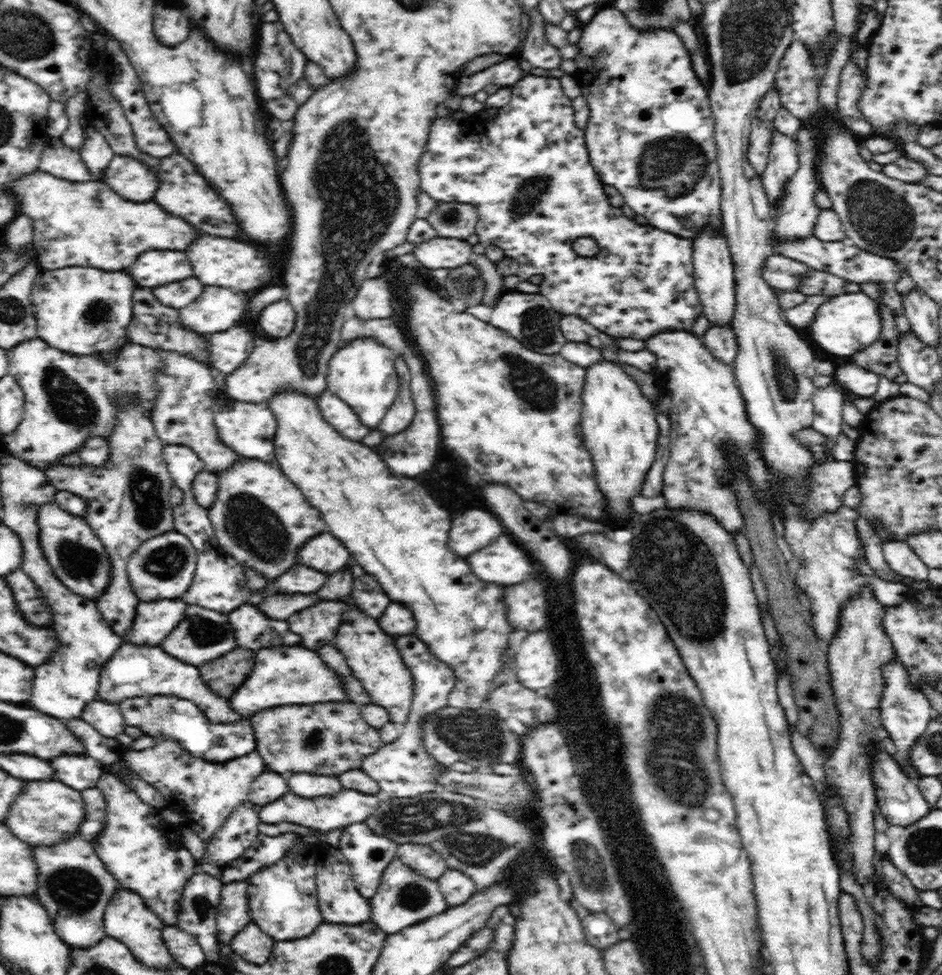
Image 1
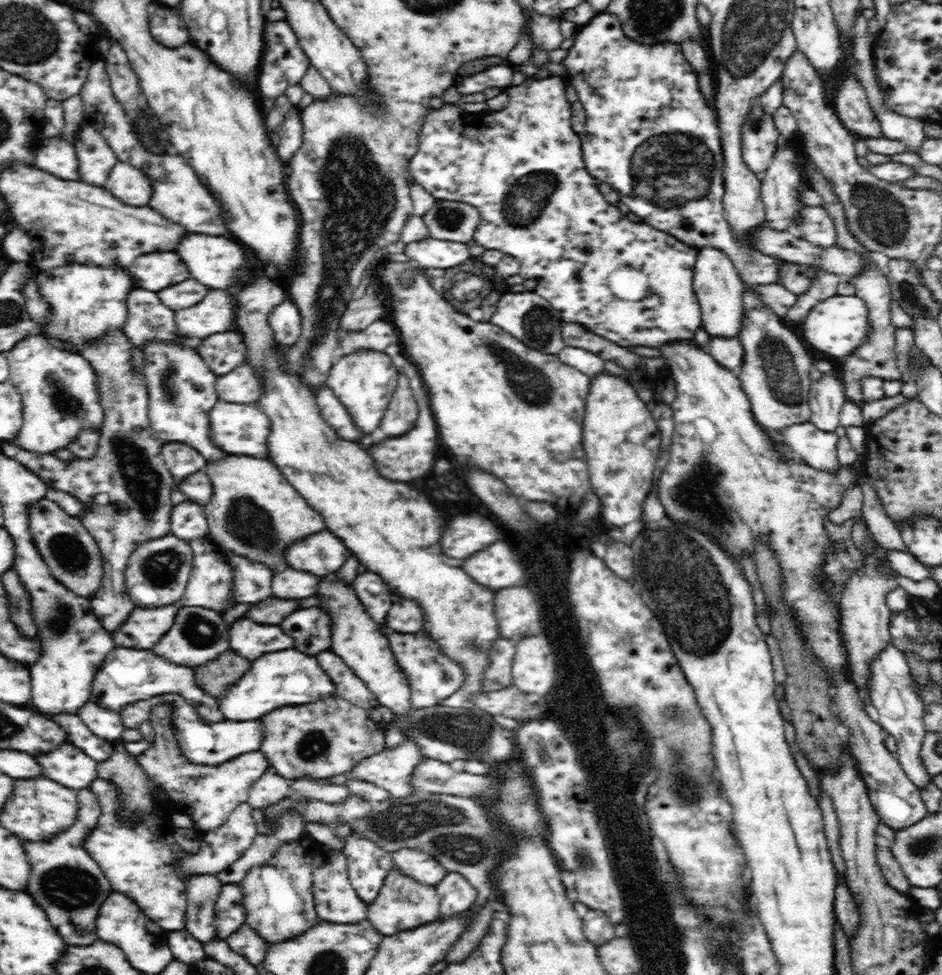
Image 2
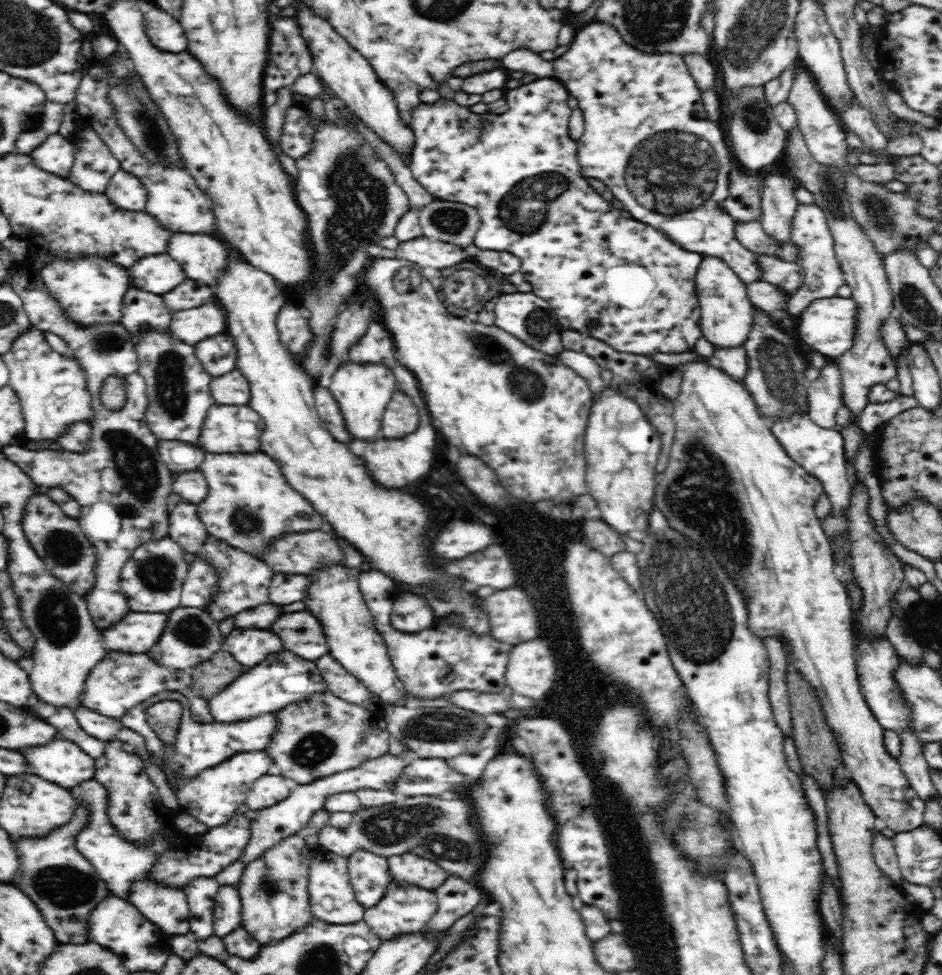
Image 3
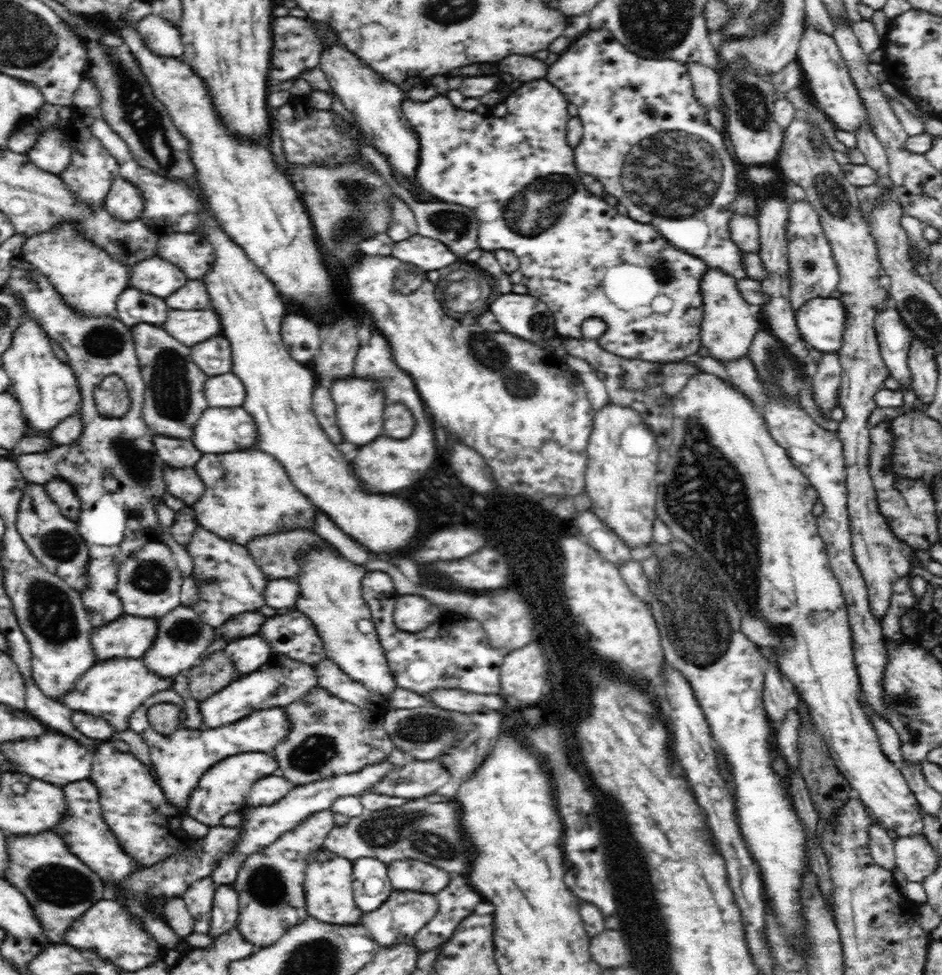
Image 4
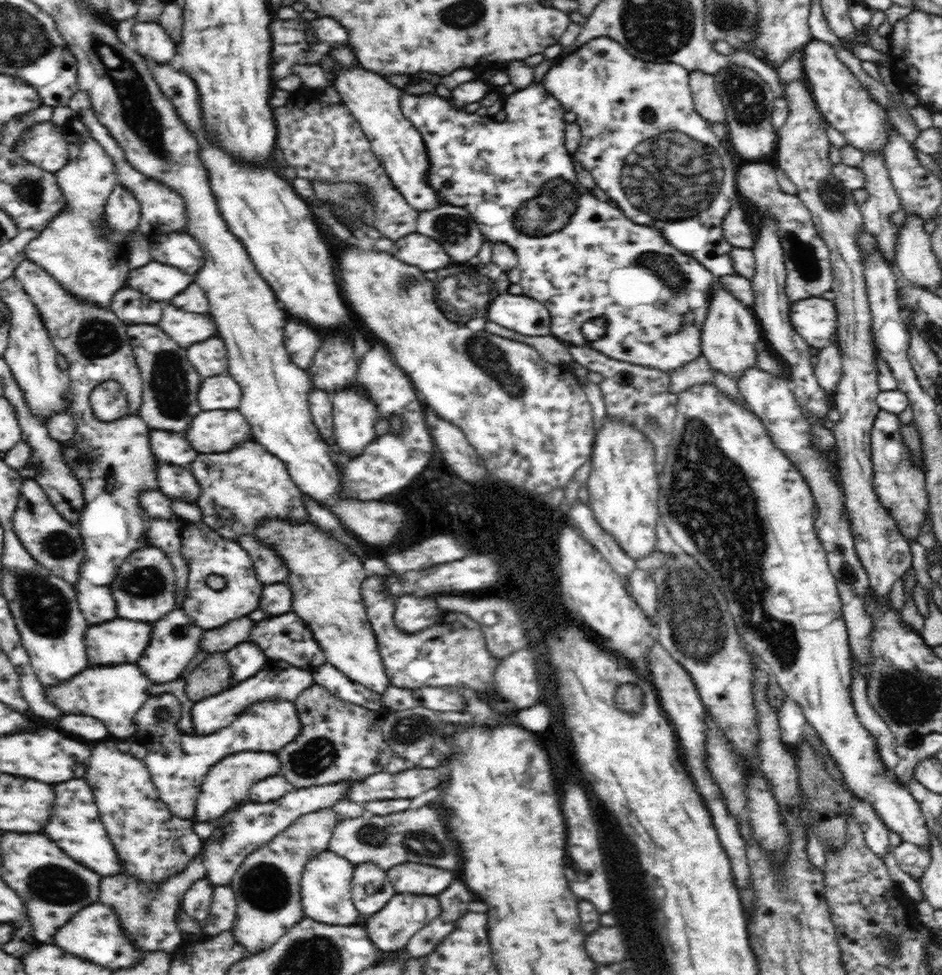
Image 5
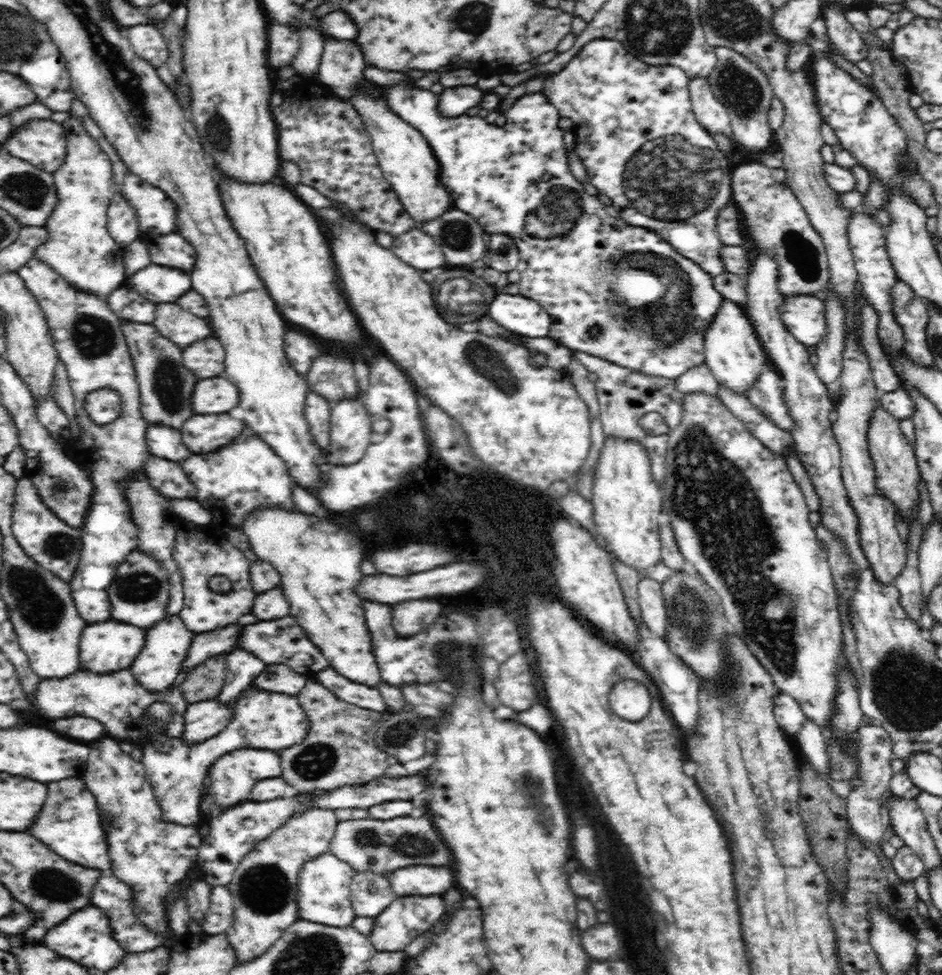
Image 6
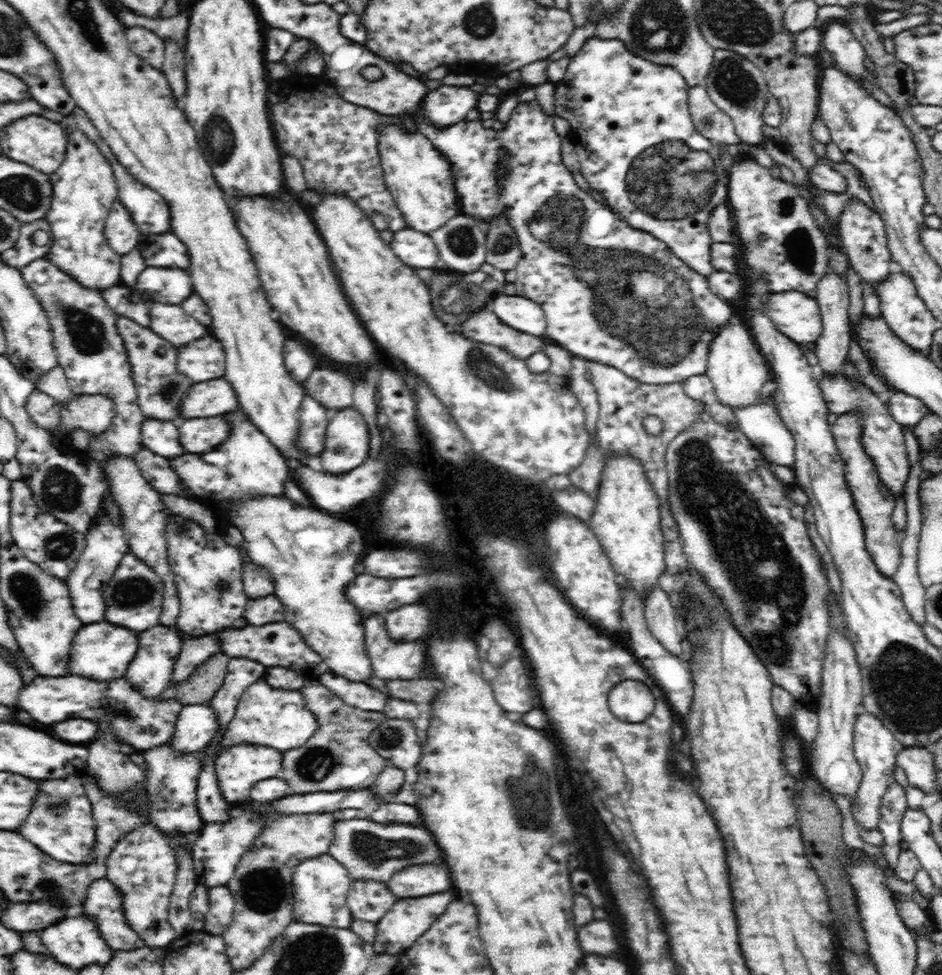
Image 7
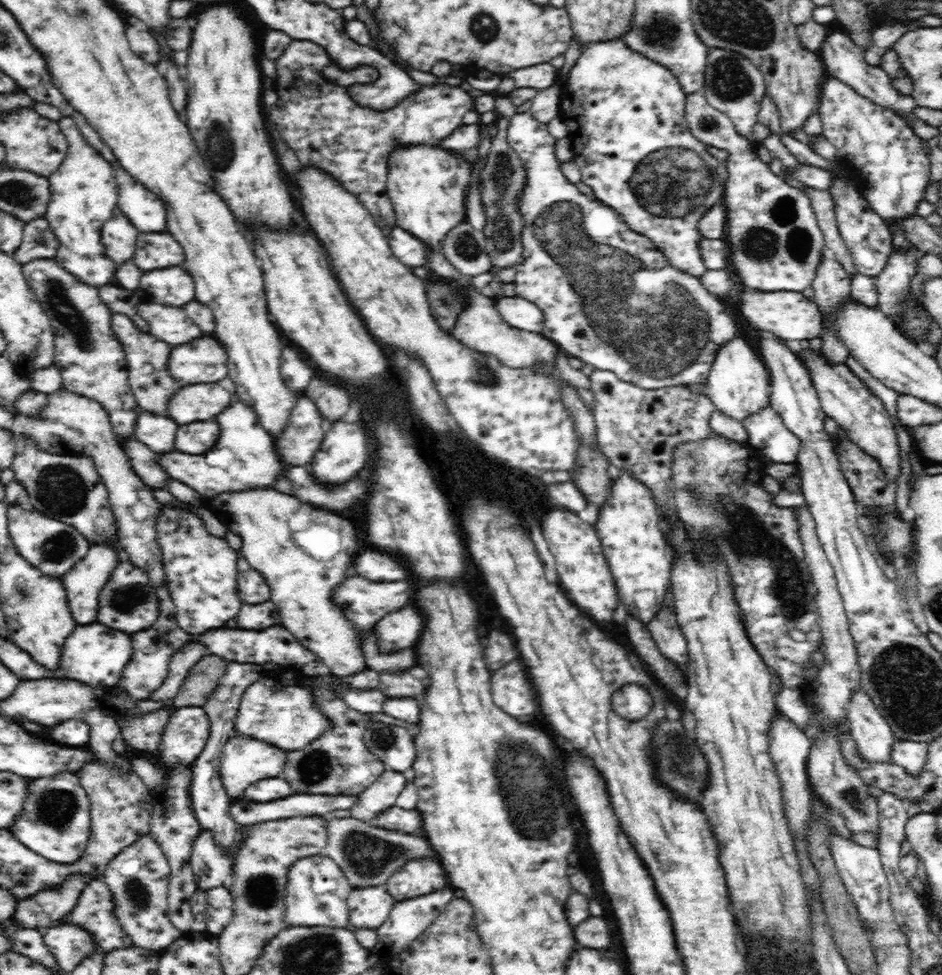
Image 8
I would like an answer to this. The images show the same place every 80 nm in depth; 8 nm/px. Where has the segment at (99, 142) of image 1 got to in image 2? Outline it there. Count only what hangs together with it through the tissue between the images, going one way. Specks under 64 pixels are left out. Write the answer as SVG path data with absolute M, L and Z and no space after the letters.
M84 125L73 145L82 180L92 185L105 185L118 157L102 133L90 125Z

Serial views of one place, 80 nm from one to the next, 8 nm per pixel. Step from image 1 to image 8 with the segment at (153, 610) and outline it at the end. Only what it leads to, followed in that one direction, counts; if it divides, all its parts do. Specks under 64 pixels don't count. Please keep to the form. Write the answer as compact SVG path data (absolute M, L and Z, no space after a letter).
M103 624L78 626L68 636L59 658L60 674L65 678L77 680L92 688L96 686L115 686L122 671L132 657L132 638L126 632L106 628Z

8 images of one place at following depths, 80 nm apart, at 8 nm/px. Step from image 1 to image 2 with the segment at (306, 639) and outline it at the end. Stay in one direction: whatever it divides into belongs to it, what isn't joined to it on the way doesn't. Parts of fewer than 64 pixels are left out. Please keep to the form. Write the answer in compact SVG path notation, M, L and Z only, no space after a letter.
M323 605L297 608L277 625L294 638L294 649L306 654L318 655L331 648L332 615Z

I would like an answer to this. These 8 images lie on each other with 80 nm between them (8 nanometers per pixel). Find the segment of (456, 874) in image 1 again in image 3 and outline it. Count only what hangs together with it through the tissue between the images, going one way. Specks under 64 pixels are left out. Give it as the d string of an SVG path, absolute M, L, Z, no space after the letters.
M454 874L436 888L438 910L428 921L423 932L446 932L458 918L472 912L480 904L480 890L474 884L458 878Z

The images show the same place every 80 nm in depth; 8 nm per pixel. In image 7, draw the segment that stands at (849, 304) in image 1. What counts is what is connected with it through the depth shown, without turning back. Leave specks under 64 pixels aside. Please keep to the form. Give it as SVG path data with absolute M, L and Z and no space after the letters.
M770 293L766 299L765 314L776 330L798 344L815 343L823 331L818 300L807 293Z

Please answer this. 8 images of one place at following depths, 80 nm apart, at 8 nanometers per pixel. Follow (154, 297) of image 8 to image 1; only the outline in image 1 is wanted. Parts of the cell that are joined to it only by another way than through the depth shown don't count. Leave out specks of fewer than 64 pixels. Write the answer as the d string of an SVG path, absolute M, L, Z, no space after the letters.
M152 250L140 254L138 260L128 268L128 274L138 286L156 288L160 284L192 276L192 266L184 252Z

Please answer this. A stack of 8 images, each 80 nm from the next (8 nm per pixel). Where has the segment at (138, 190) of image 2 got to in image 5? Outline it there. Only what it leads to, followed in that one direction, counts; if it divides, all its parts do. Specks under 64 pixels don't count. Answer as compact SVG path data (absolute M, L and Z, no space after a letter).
M118 184L105 204L106 223L116 232L134 232L140 220L140 206L136 198Z

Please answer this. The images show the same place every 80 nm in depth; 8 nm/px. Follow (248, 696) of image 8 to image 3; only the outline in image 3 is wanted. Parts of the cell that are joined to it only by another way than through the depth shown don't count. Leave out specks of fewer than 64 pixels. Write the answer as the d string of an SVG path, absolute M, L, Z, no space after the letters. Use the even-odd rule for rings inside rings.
M162 691L158 695L151 696L148 700L137 704L134 708L130 708L120 721L126 728L144 737L146 749L151 752L151 756L159 757L160 761L164 760L166 762L167 772L171 772L171 776L179 780L189 780L196 776L198 772L202 772L206 768L212 768L222 760L234 756L234 754L264 750L268 746L268 740L272 740L272 724L276 724L276 713L269 712L264 716L256 716L252 720L242 720L242 722L236 722L236 724L216 724L215 721L202 724L192 716L189 700L182 693ZM160 701L178 701L183 708L175 743L169 747L158 739L158 735L151 729L147 721L147 708Z

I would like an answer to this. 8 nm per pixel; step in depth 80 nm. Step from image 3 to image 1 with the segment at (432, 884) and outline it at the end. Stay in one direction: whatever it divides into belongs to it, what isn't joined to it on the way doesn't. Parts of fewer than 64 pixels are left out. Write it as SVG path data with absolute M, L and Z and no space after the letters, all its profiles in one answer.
M400 844L395 856L398 856L408 868L426 876L428 880L438 881L440 876L448 870L443 856L425 844Z

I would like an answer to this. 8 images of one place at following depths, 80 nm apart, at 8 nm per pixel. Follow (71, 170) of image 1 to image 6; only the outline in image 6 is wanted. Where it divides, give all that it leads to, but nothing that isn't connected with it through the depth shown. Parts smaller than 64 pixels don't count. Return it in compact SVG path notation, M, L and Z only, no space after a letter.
M34 119L23 124L2 145L12 156L52 174L65 164L67 156L64 126L51 119Z

